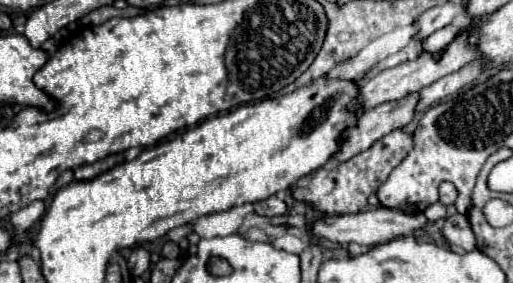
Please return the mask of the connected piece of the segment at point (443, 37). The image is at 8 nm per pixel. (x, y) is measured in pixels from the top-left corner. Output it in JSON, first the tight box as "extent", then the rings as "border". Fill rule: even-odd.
{"extent":[424,26,460,54],"border":[[[446,26],[446,30],[434,32],[432,36],[428,36],[428,38],[424,40],[424,50],[432,52],[432,54],[438,54],[442,48],[446,48],[446,46],[452,42],[452,38],[454,38],[458,32],[460,32],[460,28],[456,28],[456,26]]]}

